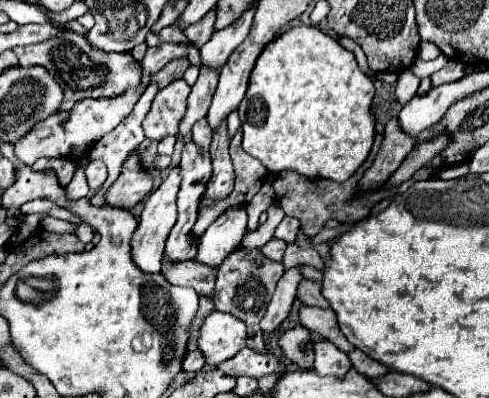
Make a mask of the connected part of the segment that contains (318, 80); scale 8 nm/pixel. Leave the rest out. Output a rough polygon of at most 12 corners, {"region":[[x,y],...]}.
{"region":[[315,26],[263,48],[239,104],[273,174],[345,182],[373,82]]}

